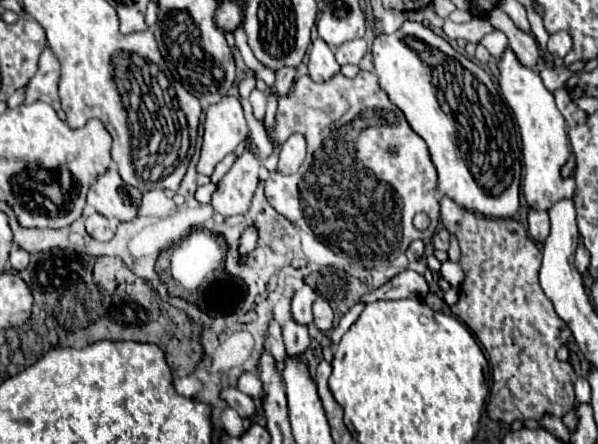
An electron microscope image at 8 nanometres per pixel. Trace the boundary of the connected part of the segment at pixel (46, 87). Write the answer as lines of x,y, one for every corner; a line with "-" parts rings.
46,47
40,55
38,71
28,83
24,103
34,103
34,101
52,103
52,101
56,101
58,99
58,79
60,79
60,63
58,63
56,55
52,53
52,49

